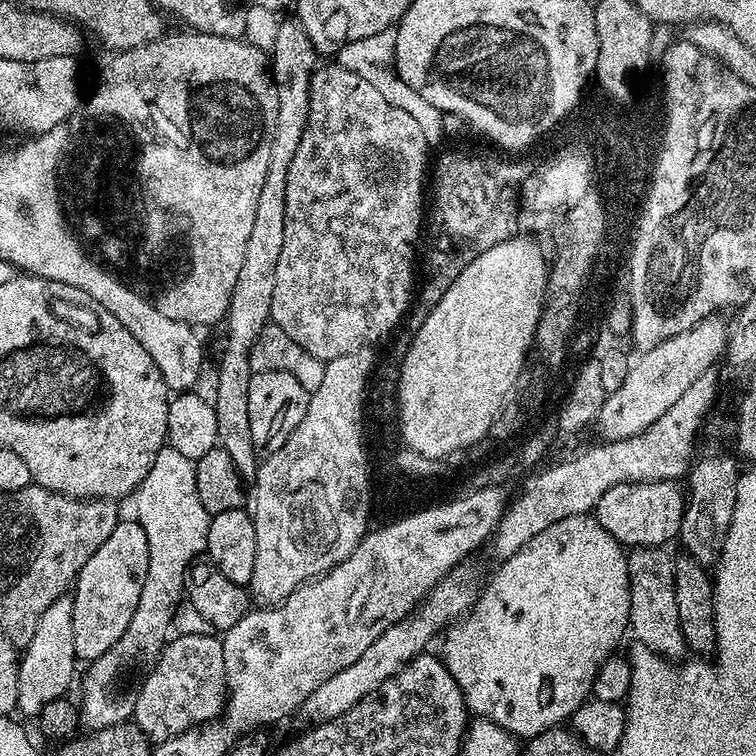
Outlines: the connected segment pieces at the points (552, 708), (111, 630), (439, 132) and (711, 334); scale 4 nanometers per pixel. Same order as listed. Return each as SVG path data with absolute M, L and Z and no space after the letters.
M591 515L571 516L562 518L560 522L554 522L552 526L546 526L542 534L534 534L518 554L499 561L496 573L489 578L488 584L483 585L482 591L476 597L471 612L464 613L443 633L444 653L442 659L448 672L454 678L454 682L464 695L464 703L469 713L477 717L489 720L499 728L511 732L517 738L537 736L551 728L561 727L571 719L574 710L582 706L589 699L592 683L596 677L596 671L602 661L617 651L616 643L623 638L628 628L628 615L630 614L630 586L628 585L628 564L625 549L613 536L606 534L602 526Z
M121 519L114 534L110 534L94 554L90 554L86 566L82 566L74 581L71 598L77 661L89 662L98 658L126 634L138 607L146 570L146 534L135 519Z
M391 28L380 31L378 34L372 35L371 38L358 39L354 43L348 43L342 51L337 53L336 58L344 69L353 71L358 77L369 82L370 86L373 86L386 102L408 113L410 118L413 118L414 122L421 127L422 138L426 139L428 146L436 148L436 145L445 139L442 128L442 112L431 106L426 98L422 98L420 94L410 89L410 86L407 86L406 82L397 74L396 48L397 34L395 29Z
M708 317L690 330L639 353L640 361L629 367L626 380L618 390L605 395L600 413L596 415L594 429L601 441L634 438L634 434L642 434L642 430L674 406L702 374L715 367L714 362L719 357L721 359L727 349L727 323L718 321L717 317Z

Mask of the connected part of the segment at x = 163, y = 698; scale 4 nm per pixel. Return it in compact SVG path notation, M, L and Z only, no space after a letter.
M200 632L173 635L161 650L156 664L147 669L148 677L136 696L134 723L149 742L191 732L193 728L217 719L223 712L226 689L222 643L215 635L212 636L203 636Z

